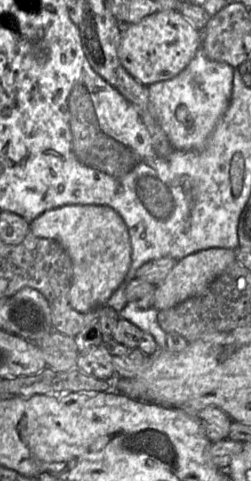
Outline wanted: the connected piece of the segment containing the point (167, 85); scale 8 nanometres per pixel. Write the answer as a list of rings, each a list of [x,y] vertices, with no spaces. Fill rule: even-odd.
[[[200,47],[187,67],[177,76],[148,86],[149,109],[175,150],[200,151],[204,148],[229,106],[235,71],[227,63],[210,60],[203,47]],[[180,106],[185,106],[187,110],[186,120],[183,122],[176,116]]]

